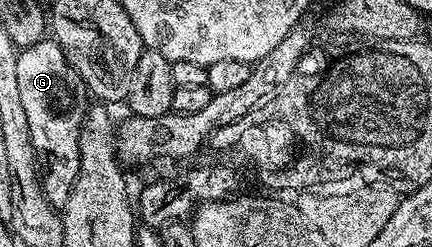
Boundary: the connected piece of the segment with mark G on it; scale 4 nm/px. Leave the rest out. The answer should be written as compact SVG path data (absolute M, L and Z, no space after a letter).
M45 37L40 40L39 43L30 45L29 47L23 48L20 51L20 56L18 57L18 86L20 90L20 95L22 96L22 105L26 105L26 121L30 125L30 141L34 145L36 150L36 158L38 160L39 170L42 172L40 176L40 184L44 190L44 196L46 201L50 201L50 205L57 209L62 209L66 205L67 199L70 197L70 189L74 189L74 177L78 177L78 161L80 160L80 150L78 149L78 137L80 136L80 130L84 124L84 118L88 112L90 106L90 99L87 94L85 94L86 88L84 82L79 79L76 72L73 71L72 67L66 61L66 57L62 53L62 49L54 42L51 38Z

